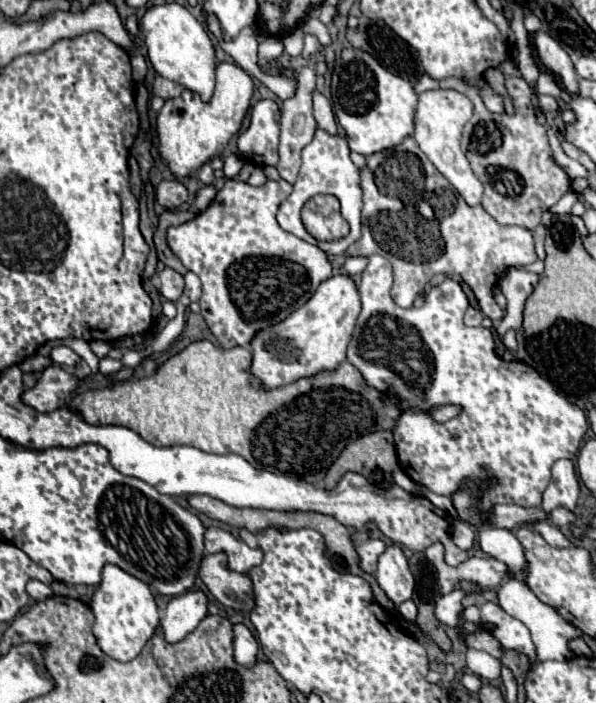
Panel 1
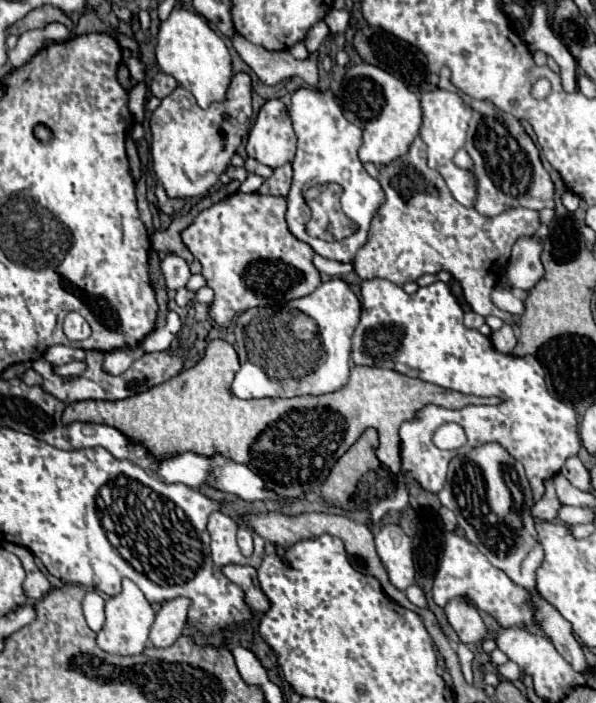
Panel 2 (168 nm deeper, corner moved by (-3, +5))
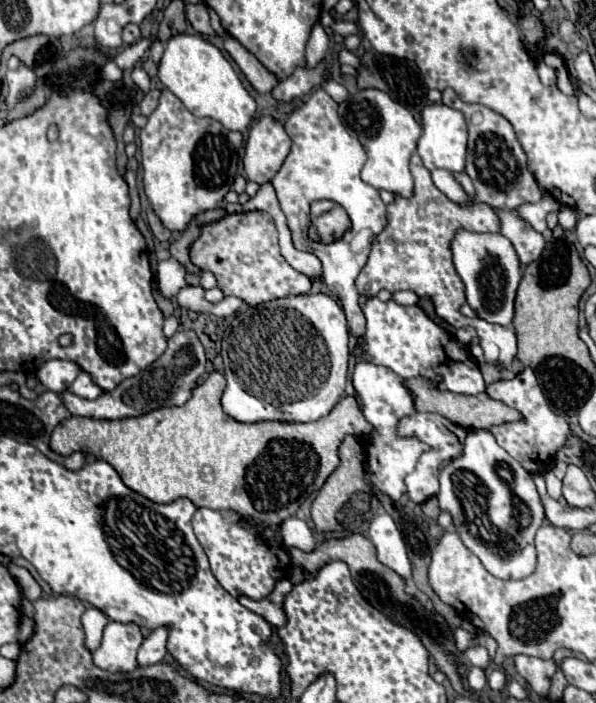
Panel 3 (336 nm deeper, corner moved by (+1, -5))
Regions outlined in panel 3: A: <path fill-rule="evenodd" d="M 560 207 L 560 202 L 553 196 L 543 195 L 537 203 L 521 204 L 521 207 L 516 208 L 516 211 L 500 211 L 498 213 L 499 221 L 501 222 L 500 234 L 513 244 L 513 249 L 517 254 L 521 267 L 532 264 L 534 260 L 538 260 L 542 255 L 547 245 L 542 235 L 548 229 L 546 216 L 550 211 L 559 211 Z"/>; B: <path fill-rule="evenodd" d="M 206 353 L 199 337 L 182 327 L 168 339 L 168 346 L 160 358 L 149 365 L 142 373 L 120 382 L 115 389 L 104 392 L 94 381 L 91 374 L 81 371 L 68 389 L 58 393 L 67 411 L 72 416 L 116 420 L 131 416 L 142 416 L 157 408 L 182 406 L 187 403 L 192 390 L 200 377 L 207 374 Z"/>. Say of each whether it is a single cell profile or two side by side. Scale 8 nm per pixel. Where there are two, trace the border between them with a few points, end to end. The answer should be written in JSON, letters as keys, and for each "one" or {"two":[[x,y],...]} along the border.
{"A":{"two":[[516,210],[522,219],[541,233]]},"B":{"two":[[67,389],[77,395],[88,398],[94,398],[104,393]]}}

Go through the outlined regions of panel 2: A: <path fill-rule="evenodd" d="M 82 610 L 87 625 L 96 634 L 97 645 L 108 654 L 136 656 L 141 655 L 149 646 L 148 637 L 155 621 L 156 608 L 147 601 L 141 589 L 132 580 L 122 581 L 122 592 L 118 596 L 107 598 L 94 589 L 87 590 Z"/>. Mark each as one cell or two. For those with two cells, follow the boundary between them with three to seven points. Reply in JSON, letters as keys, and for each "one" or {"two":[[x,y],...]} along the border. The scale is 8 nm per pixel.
{"A":{"two":[[107,598],[103,609],[105,620],[96,635]]}}

